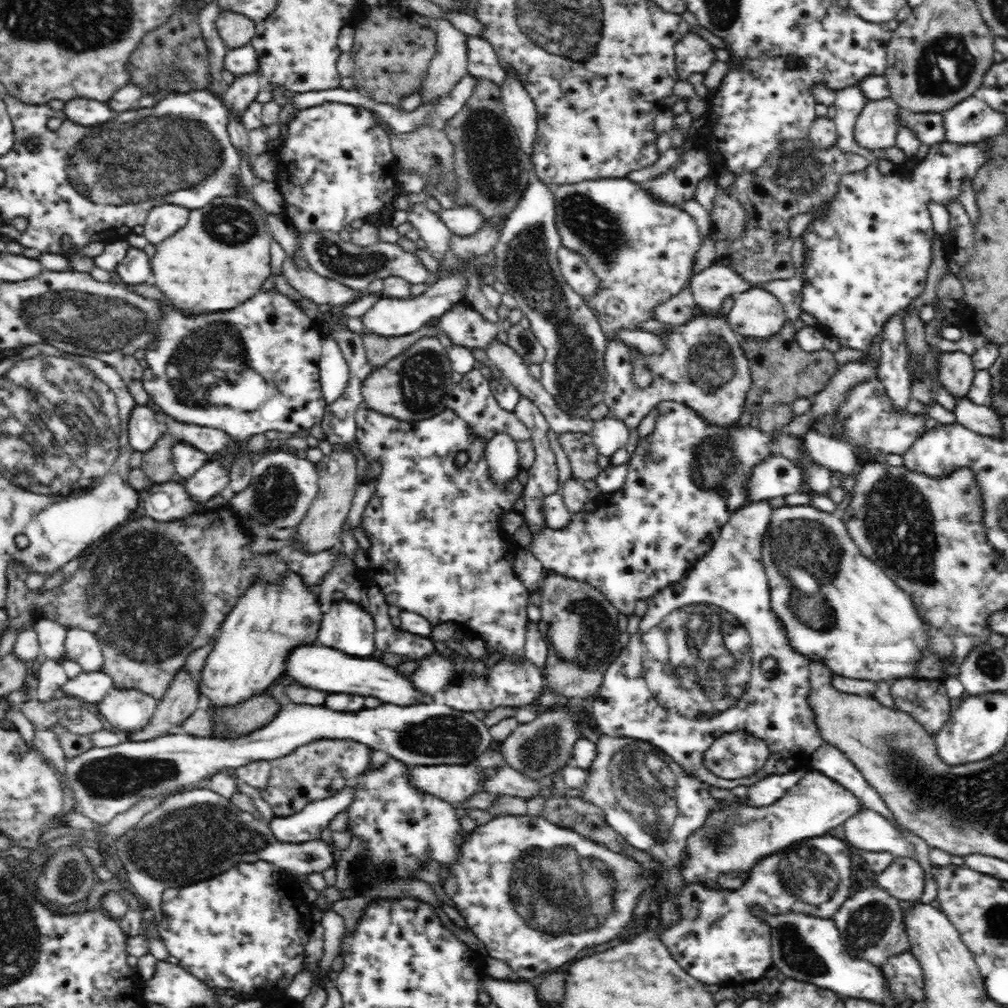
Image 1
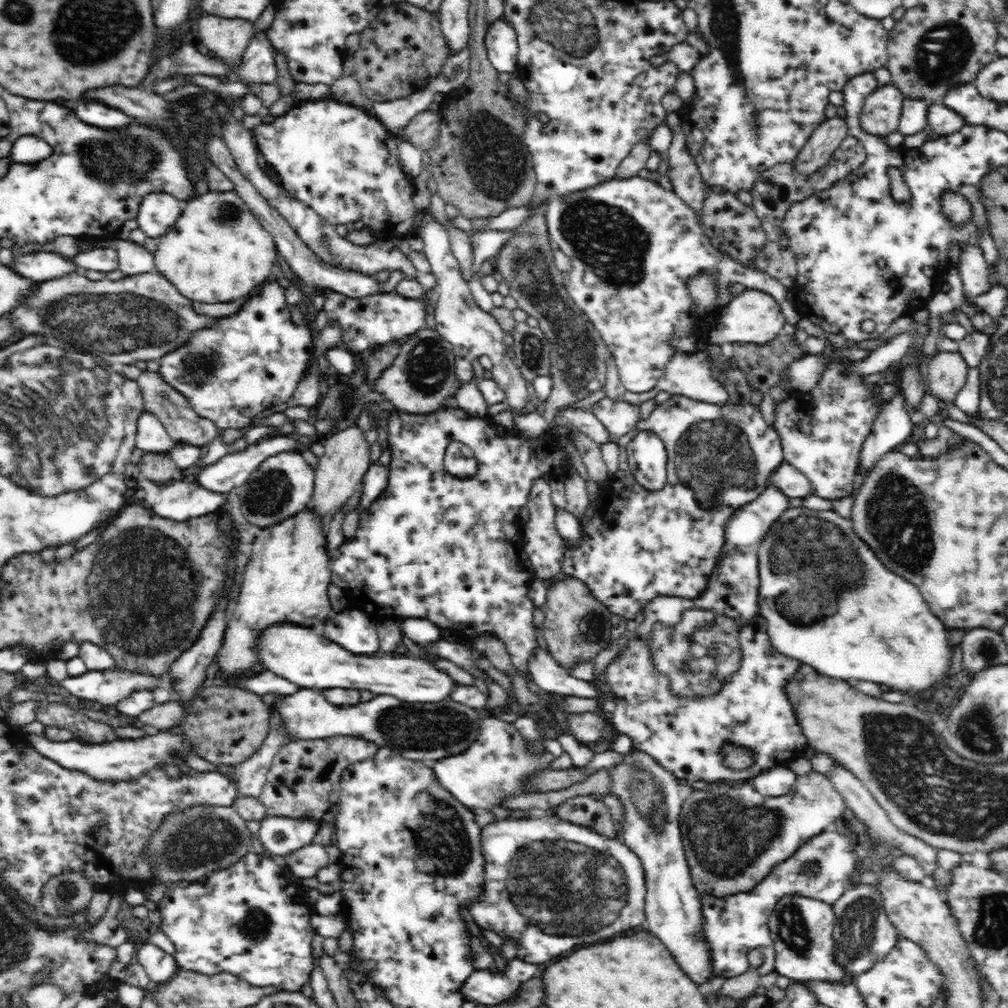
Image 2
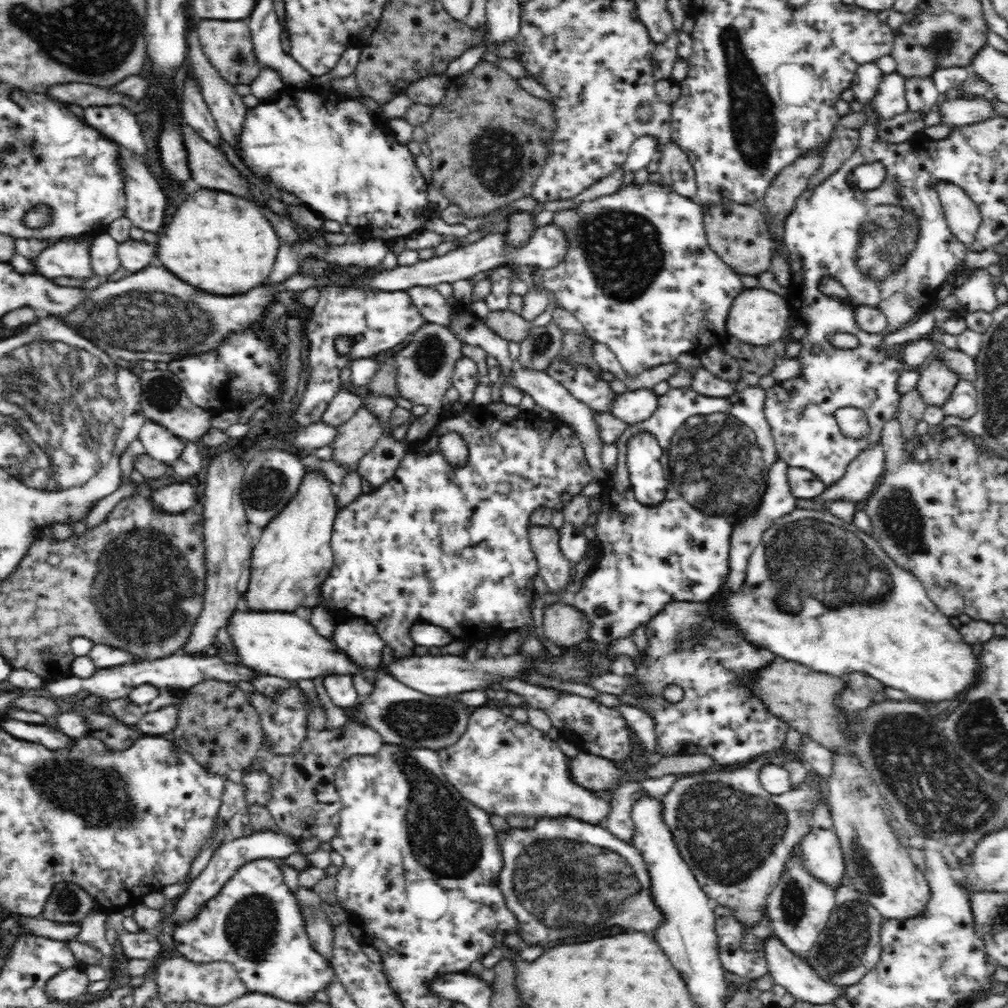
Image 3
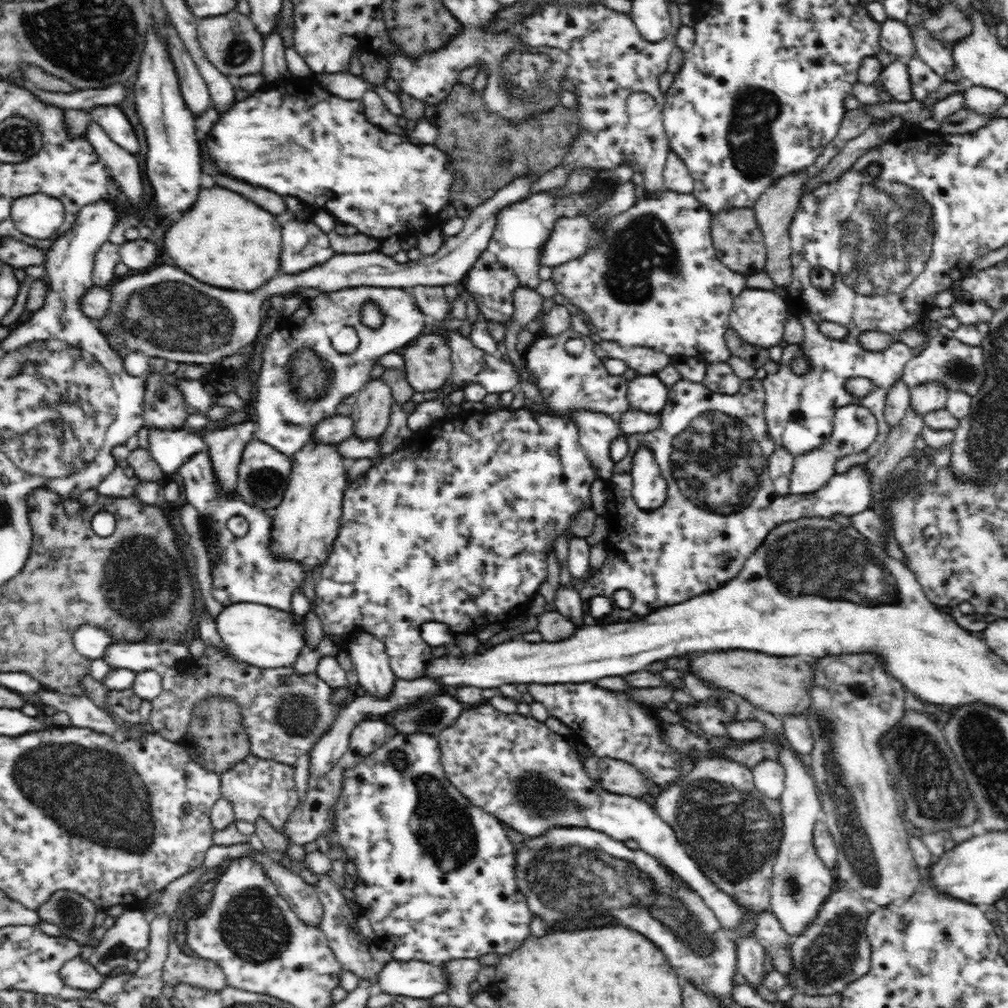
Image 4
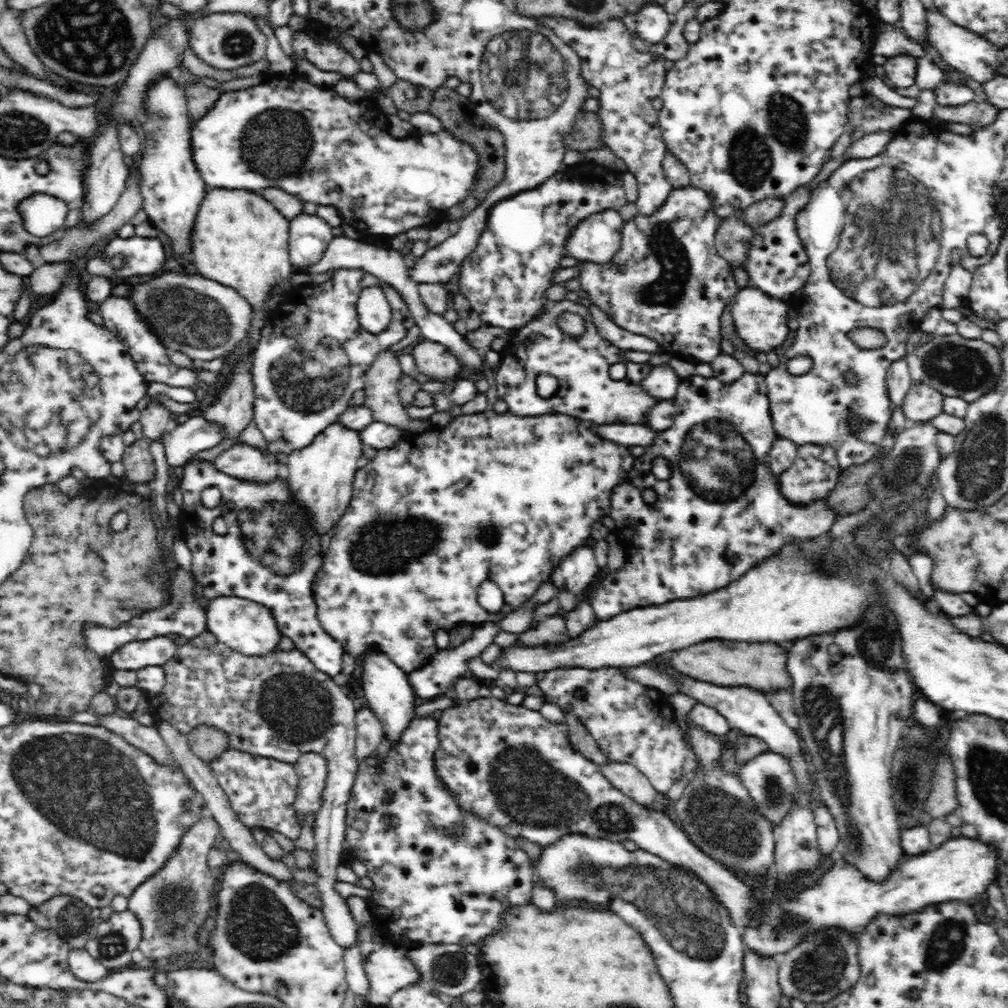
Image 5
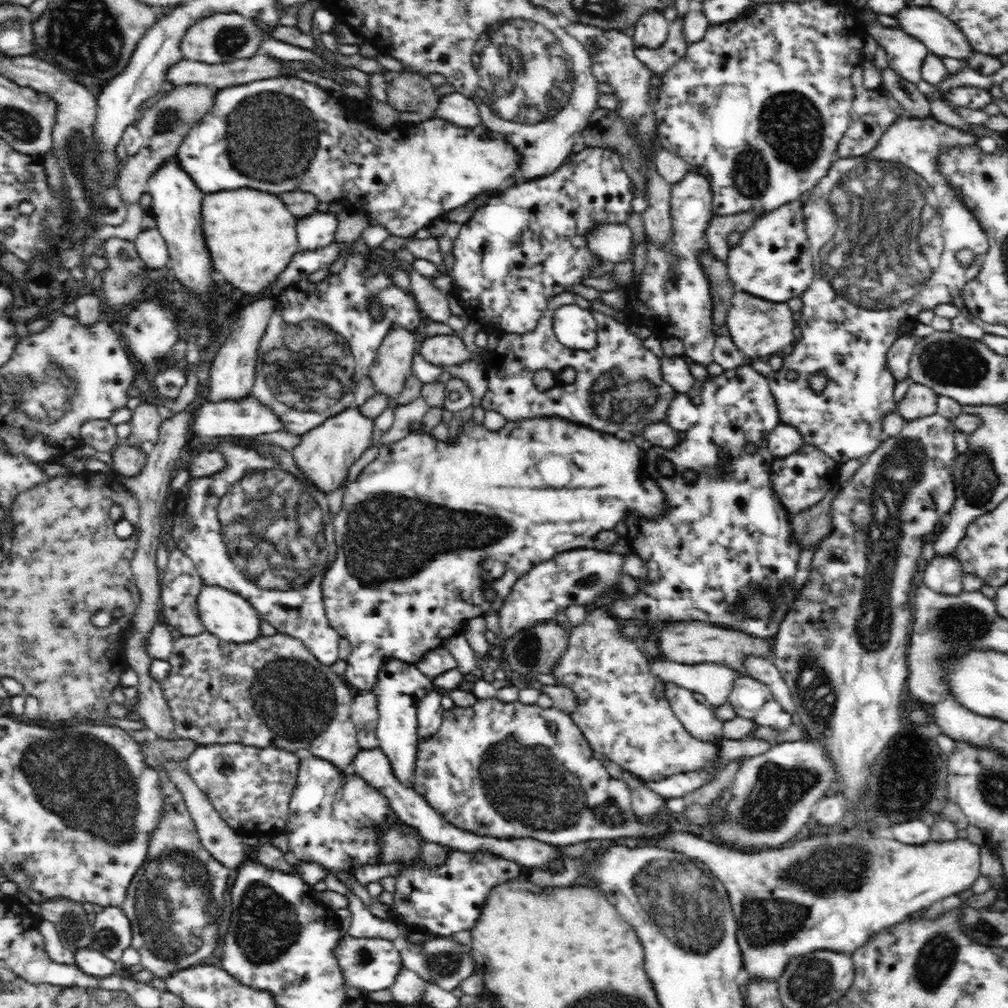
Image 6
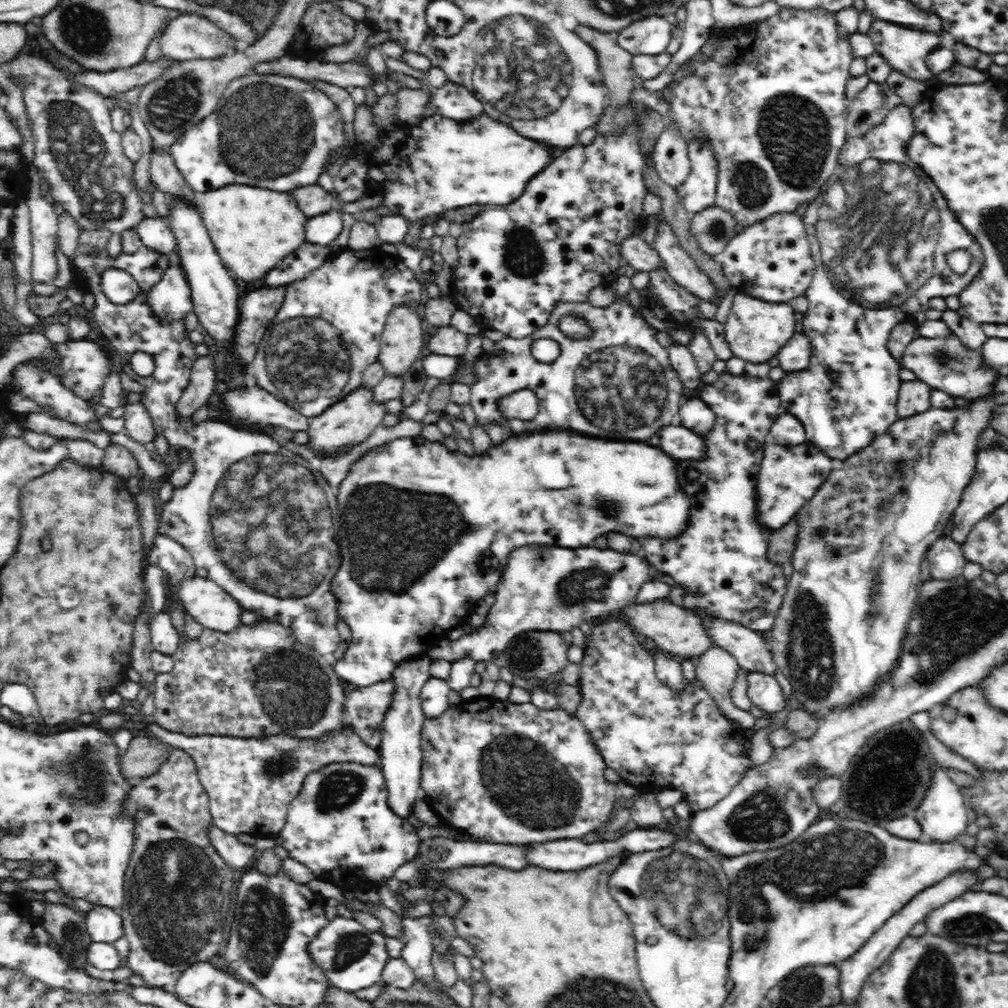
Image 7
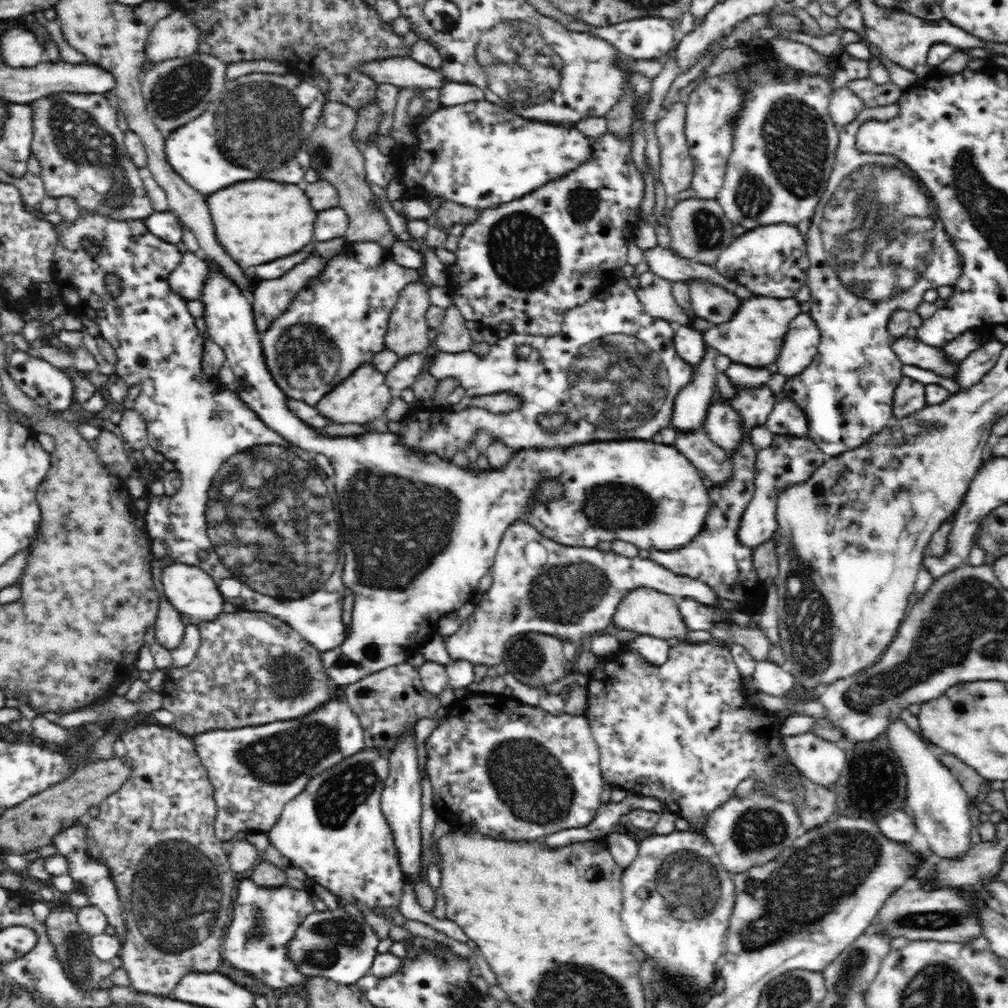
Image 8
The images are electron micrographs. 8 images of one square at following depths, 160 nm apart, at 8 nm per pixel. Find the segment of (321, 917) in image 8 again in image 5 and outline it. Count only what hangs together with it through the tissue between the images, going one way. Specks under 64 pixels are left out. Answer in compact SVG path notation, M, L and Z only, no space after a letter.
M392 944L379 945L370 955L362 957L369 980L369 992L376 1007L388 1006L391 996L401 988L418 985L421 974L406 949Z

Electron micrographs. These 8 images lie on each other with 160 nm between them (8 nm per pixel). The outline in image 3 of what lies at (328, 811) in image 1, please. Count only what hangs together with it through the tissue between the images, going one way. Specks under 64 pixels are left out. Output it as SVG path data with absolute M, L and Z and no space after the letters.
M278 828L274 831L272 829L258 831L251 836L246 836L246 838L224 840L213 852L209 862L200 874L191 881L188 889L179 896L174 913L167 918L168 922L178 922L178 920L192 918L203 907L204 902L213 898L222 889L222 885L240 866L244 866L244 864L254 859L265 858L276 861L286 858L295 852L300 852L300 842L301 840L283 834Z

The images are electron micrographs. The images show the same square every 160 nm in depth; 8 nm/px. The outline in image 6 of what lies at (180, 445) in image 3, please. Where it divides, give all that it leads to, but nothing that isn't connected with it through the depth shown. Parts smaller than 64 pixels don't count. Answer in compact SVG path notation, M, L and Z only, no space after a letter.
M247 396L239 401L207 401L200 405L194 414L194 425L191 426L192 436L198 438L246 438L278 432L283 425L266 405L258 403L258 399Z

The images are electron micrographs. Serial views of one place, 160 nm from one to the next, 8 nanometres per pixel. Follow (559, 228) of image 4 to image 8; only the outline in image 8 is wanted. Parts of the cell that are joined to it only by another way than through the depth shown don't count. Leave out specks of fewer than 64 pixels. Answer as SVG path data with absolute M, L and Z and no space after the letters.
M658 245L642 250L642 255L644 255L648 271L652 271L660 278L671 282L681 280L683 283L687 280L710 280L710 283L720 285L739 298L752 296L744 286L734 284L731 280L721 276L713 265L682 258L673 249L662 248Z

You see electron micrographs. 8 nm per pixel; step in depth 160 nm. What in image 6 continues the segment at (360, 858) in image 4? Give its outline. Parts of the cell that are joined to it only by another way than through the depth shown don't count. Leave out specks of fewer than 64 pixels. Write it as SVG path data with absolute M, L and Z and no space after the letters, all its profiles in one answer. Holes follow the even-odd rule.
M441 690L430 691L420 702L417 710L418 715L418 746L426 739L434 737L439 731L443 721L443 708L440 703ZM403 824L403 827L399 828L390 828L380 838L381 858L376 865L396 863L400 867L396 876L394 876L396 886L393 893L394 902L389 907L396 922L408 929L419 928L424 930L431 936L450 938L456 932L470 931L478 920L479 914L482 913L482 907L486 906L492 888L508 882L516 882L518 876L520 876L520 870L522 870L520 863L502 858L494 853L488 853L486 850L484 852L481 850L478 850L478 852L462 852L449 847L448 856L442 864L429 866L421 860L421 848L426 843L429 843L429 840L424 839L408 824Z

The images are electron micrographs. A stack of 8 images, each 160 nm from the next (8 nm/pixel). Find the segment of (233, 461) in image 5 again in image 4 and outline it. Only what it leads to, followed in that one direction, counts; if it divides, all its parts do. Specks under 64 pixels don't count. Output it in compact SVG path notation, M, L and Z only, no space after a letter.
M260 440L247 443L242 460L239 462L237 494L240 495L240 499L266 513L272 512L282 502L283 493L289 482L292 462L292 456L282 454Z

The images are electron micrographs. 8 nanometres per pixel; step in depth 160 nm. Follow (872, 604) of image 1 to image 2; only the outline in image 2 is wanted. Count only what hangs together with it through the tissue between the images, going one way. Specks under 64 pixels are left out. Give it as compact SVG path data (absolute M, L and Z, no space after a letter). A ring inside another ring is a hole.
M804 506L789 508L778 517L778 520L765 534L764 540L760 543L758 549L758 559L760 566L760 602L758 602L760 604L760 614L768 622L766 624L768 626L768 636L772 640L773 647L779 653L810 665L820 674L830 678L845 681L851 678L868 680L868 682L876 682L876 684L881 686L890 686L895 690L914 690L917 693L920 690L928 690L930 686L938 686L940 680L944 680L944 674L948 672L948 668L952 664L950 662L952 660L952 652L950 652L950 646L948 646L948 632L946 632L945 623L930 610L929 603L925 601L925 598L921 595L921 591L914 584L906 582L904 578L900 578L894 572L890 572L890 570L884 568L884 564L876 558L876 554L856 536L850 519L842 518L838 513L830 510L810 510ZM824 536L838 536L838 542L822 542Z

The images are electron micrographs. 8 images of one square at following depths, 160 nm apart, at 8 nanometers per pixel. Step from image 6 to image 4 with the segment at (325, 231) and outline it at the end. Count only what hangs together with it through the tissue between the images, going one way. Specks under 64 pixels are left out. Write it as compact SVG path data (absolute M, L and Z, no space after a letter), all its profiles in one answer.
M286 220L281 233L281 273L299 274L324 264L336 254L326 233L312 221Z

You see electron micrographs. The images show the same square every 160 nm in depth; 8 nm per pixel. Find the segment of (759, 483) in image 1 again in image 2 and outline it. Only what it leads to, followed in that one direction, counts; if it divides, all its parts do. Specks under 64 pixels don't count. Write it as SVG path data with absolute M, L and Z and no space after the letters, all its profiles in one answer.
M783 461L778 468L766 478L766 486L778 487L788 498L804 498L808 494L813 494L812 485L800 470Z

